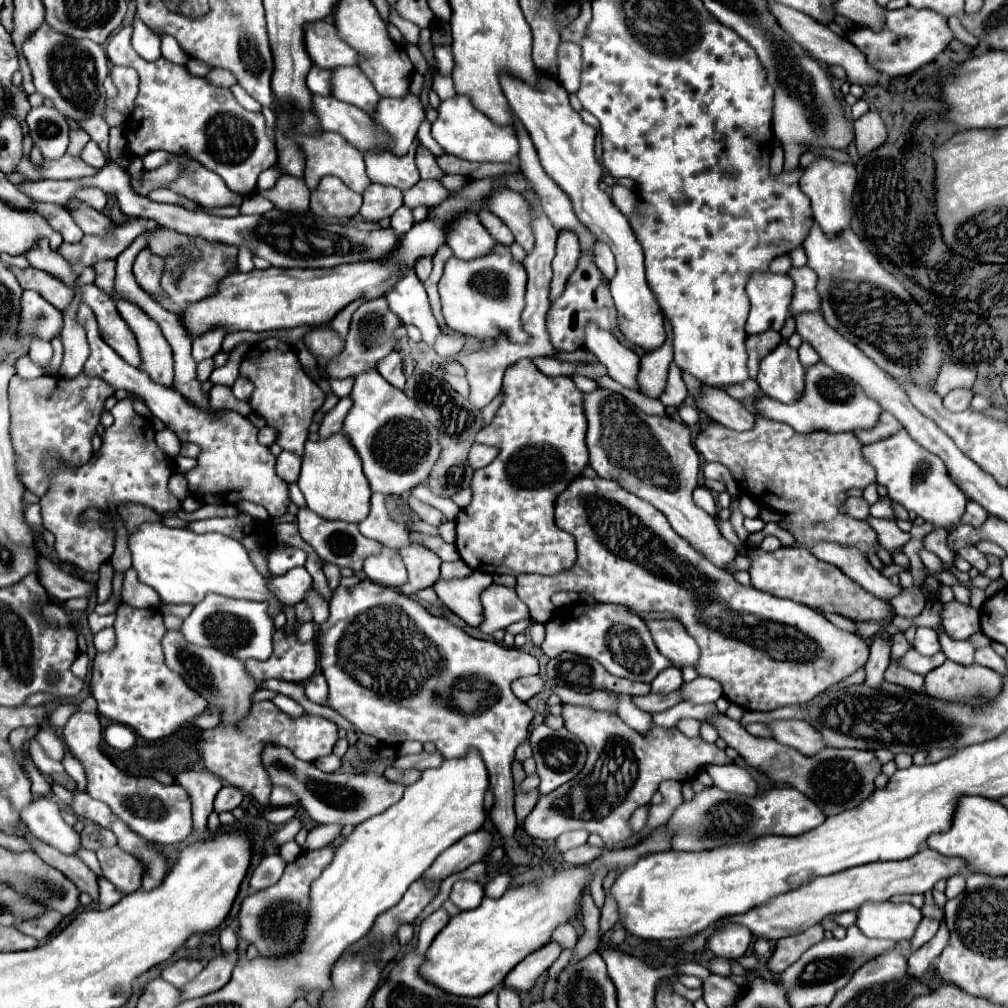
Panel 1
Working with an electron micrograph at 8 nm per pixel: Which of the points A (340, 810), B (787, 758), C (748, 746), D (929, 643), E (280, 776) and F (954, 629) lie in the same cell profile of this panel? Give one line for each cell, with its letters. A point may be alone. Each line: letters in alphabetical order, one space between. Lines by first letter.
A E
B C
D
F

